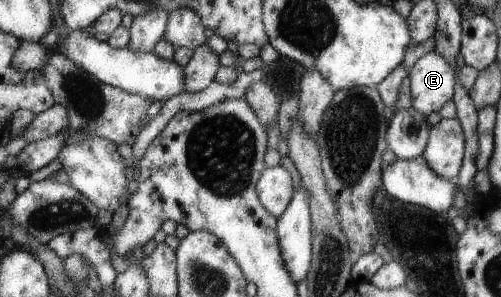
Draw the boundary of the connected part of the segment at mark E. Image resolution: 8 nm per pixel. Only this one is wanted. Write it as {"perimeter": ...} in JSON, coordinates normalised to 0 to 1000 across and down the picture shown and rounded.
{"perimeter":[[[872,175],[846,182],[814,242],[820,360],[838,384],[872,377],[906,323],[912,229]]]}

